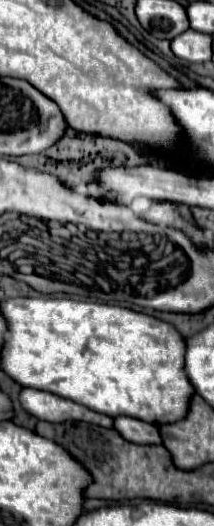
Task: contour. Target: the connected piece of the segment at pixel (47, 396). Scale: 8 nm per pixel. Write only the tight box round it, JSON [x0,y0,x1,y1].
[20,388,114,428]

